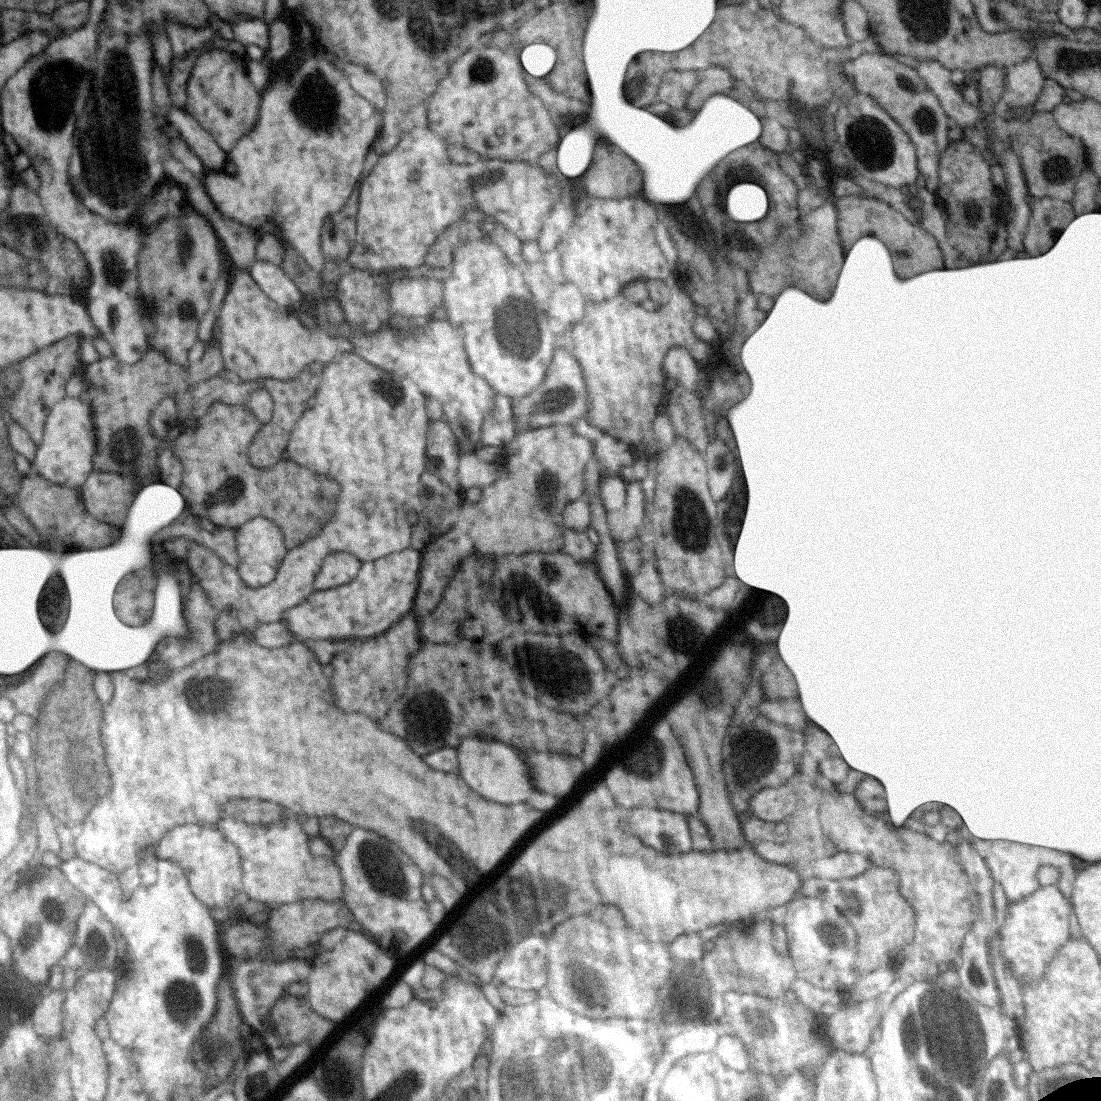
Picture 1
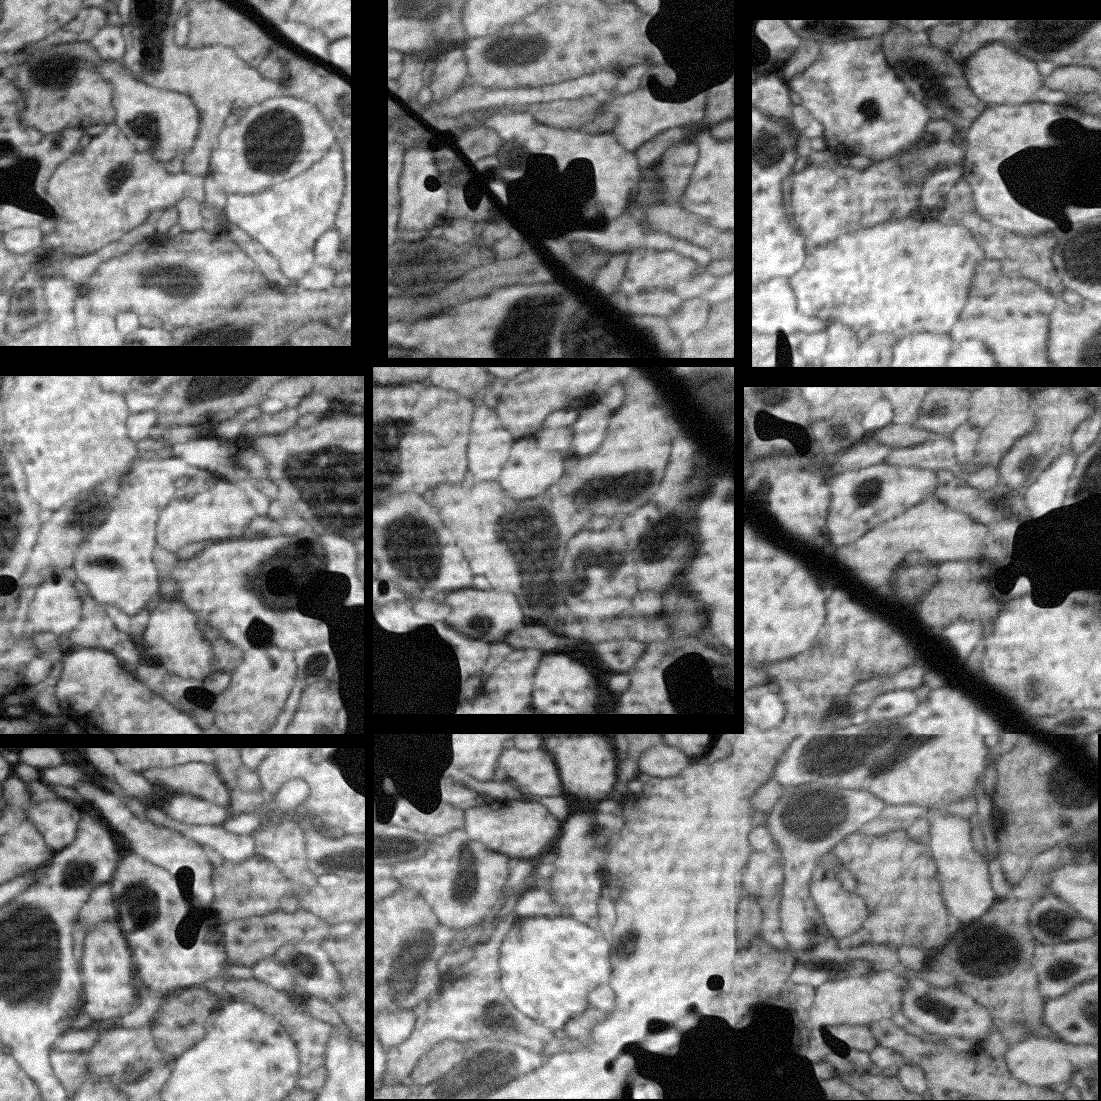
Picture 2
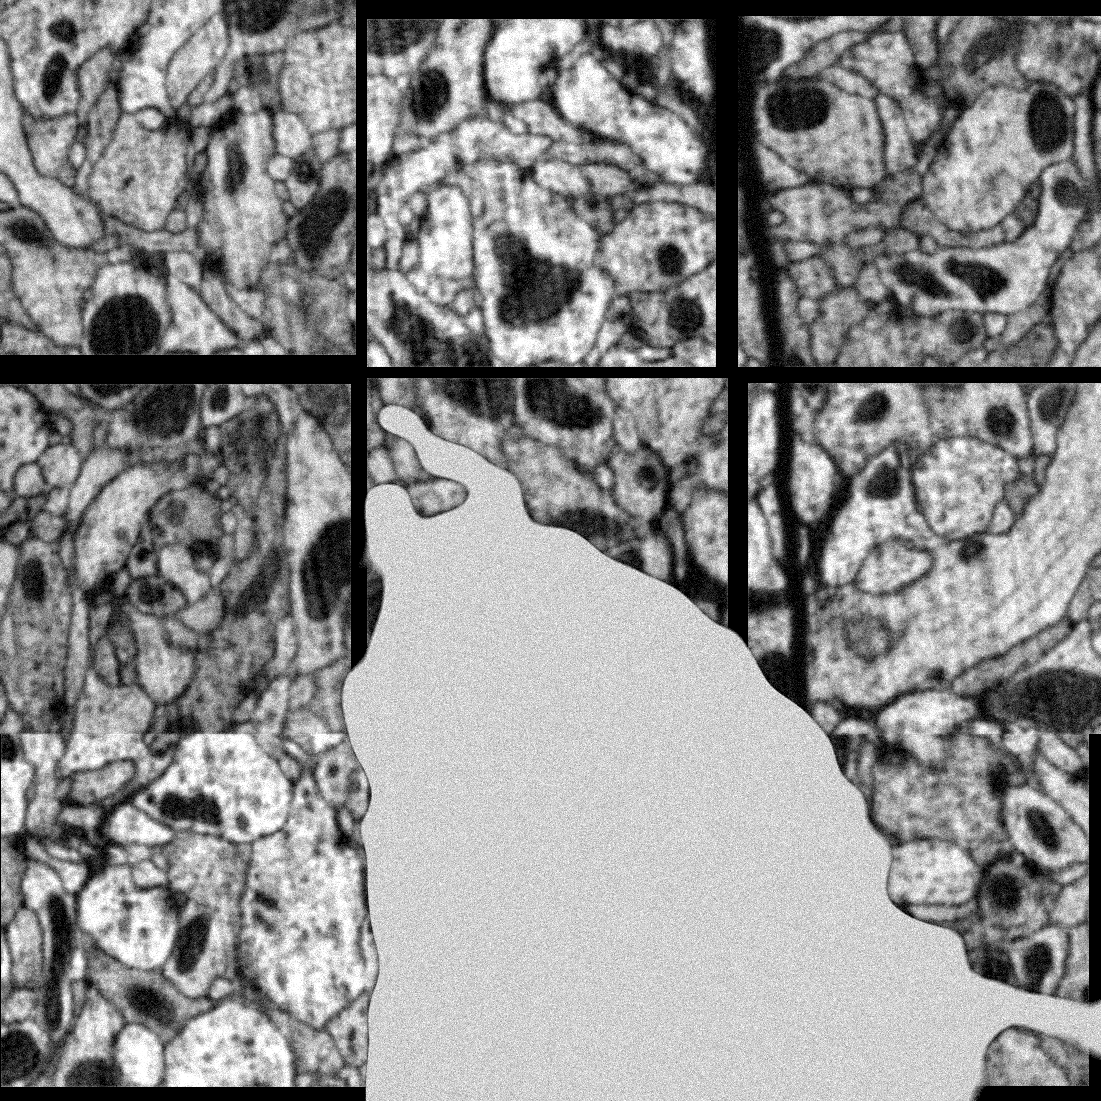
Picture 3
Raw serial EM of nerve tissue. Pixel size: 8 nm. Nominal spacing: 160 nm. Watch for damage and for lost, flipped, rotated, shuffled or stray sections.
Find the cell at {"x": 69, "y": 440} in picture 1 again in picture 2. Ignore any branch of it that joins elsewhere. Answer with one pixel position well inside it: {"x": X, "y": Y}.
{"x": 394, "y": 1029}

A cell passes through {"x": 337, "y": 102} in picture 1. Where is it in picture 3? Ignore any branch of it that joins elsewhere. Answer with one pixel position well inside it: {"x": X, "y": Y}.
{"x": 588, "y": 97}

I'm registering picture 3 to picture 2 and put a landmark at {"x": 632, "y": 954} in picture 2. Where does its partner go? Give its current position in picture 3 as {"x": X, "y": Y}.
{"x": 969, "y": 565}

